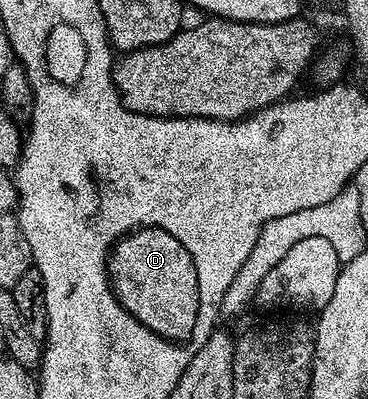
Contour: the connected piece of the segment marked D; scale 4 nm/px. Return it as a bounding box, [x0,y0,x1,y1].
[108,225,202,343]

